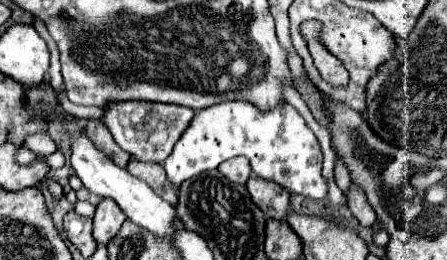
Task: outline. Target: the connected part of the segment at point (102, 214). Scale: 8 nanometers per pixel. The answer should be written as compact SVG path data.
M102 198L94 214L94 238L98 244L108 244L122 228L126 216L112 198Z

